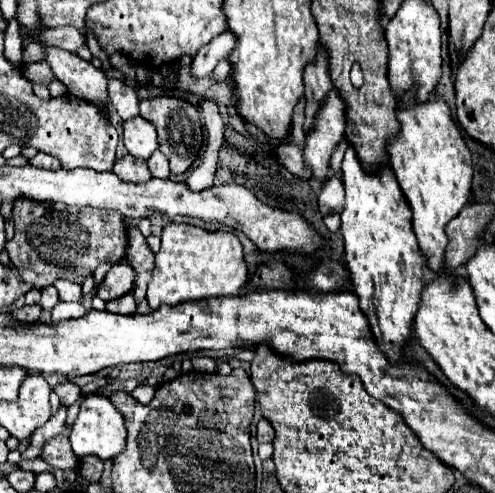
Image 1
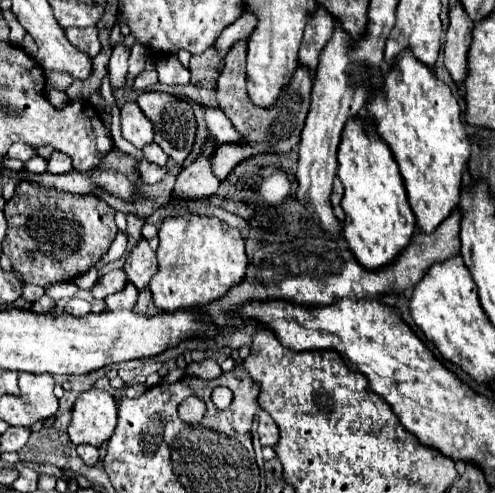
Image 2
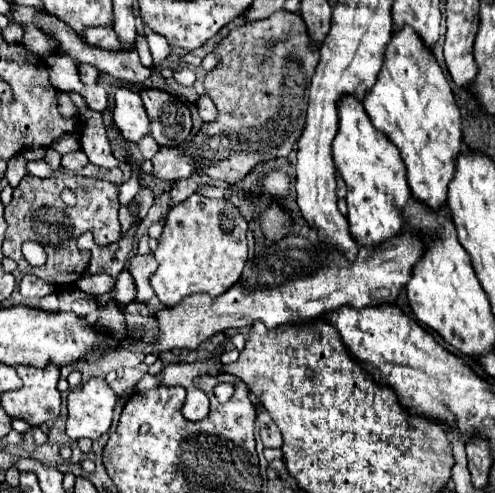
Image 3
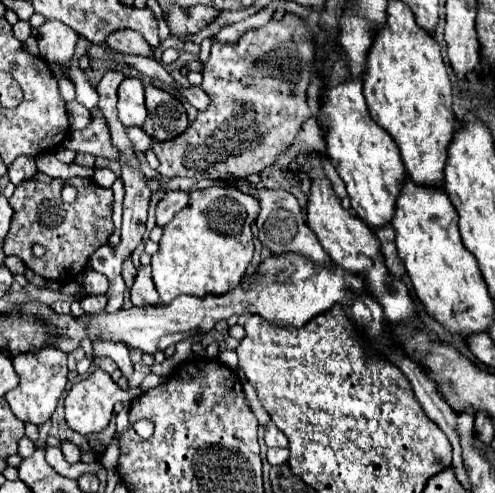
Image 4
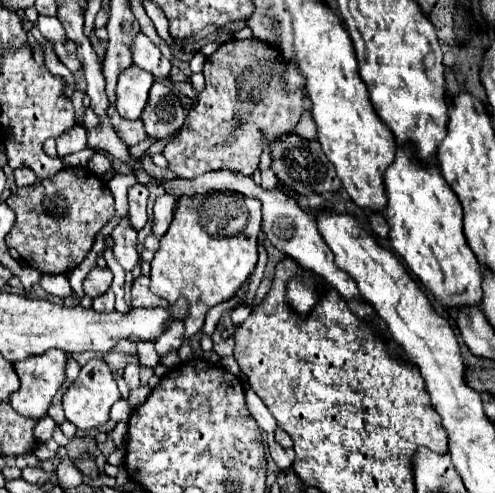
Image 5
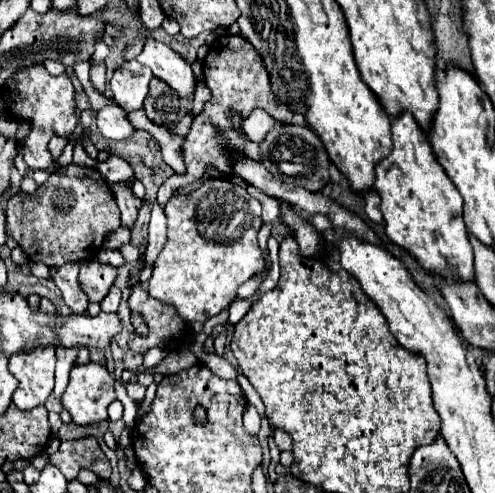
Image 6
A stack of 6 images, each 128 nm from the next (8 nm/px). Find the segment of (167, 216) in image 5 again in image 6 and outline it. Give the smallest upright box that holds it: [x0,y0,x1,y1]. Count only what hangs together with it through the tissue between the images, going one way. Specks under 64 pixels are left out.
[146,202,166,266]

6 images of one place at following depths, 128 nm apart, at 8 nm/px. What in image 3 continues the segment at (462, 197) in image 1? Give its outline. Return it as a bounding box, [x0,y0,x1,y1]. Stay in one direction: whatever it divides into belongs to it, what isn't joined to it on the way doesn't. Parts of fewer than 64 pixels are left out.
[362,28,462,210]

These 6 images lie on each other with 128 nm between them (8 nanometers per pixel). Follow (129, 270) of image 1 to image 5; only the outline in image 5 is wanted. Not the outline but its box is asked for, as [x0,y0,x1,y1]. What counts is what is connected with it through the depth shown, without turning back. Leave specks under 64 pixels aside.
[84,268,112,298]

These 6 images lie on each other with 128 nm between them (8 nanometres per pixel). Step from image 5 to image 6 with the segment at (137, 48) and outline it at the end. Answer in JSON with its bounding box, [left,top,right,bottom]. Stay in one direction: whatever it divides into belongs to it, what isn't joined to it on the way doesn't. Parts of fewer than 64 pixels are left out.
[136,38,196,96]

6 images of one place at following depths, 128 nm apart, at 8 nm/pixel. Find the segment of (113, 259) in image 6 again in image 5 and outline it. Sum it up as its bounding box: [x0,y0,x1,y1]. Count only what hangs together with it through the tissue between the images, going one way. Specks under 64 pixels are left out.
[112,216,138,272]

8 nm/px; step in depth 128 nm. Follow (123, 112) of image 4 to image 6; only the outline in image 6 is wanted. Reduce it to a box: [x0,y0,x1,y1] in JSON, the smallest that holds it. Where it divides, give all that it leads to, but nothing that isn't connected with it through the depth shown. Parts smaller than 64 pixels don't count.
[110,60,154,112]

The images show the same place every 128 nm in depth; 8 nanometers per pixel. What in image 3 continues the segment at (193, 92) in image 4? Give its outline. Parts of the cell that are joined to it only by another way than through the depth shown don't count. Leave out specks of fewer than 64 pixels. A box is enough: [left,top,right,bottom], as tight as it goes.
[196,96,218,122]

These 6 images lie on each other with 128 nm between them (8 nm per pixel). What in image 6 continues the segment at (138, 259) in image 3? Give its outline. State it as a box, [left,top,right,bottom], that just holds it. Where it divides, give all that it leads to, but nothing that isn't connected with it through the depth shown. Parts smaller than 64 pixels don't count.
[130,282,186,354]

